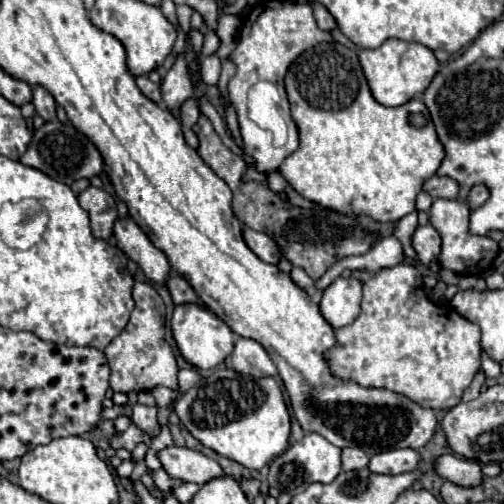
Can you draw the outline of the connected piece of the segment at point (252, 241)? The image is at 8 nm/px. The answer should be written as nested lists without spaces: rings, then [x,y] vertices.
[[[244,227],[244,241],[266,263],[278,265],[284,259],[282,251],[278,251],[278,245],[274,243],[274,239],[270,239],[270,235],[266,235],[266,233]]]

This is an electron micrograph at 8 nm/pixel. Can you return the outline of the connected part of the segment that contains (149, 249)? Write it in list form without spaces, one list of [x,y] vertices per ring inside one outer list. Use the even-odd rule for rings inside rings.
[[[118,217],[114,223],[114,237],[118,239],[118,247],[140,265],[144,275],[156,283],[164,283],[170,273],[170,265],[166,255],[154,247],[148,235],[134,223],[132,217]]]

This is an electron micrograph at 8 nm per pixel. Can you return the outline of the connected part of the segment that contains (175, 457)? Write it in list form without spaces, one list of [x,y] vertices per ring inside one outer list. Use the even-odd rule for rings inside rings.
[[[166,447],[162,451],[158,451],[158,459],[164,467],[164,471],[174,477],[174,479],[182,479],[182,481],[192,481],[192,483],[206,483],[218,475],[222,475],[222,467],[206,457],[200,451],[192,451],[188,447]]]

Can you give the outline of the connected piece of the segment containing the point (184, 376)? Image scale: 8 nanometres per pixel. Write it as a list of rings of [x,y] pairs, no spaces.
[[[190,367],[190,369],[182,369],[182,371],[178,373],[178,381],[180,381],[180,391],[184,393],[186,389],[194,387],[194,385],[200,381],[200,373],[198,373],[194,367]]]

